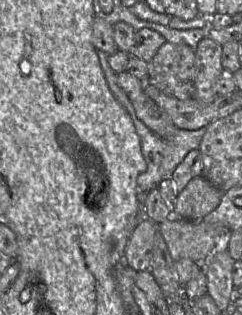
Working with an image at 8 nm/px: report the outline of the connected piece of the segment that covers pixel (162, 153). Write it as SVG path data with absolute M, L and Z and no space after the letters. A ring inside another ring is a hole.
M97 50L100 65L108 85L113 92L115 98L125 108L130 115L134 124L136 133L139 136L143 158L146 162L146 171L140 174L137 178L137 187L140 193L148 193L154 188L157 188L161 181L172 178L173 172L177 166L184 160L185 156L192 150L199 149L200 143L207 127L202 127L198 130L175 130L175 135L170 138L161 138L153 133L141 120L136 116L135 110L126 93L117 84L117 74L111 69L108 63L108 55L101 50Z

